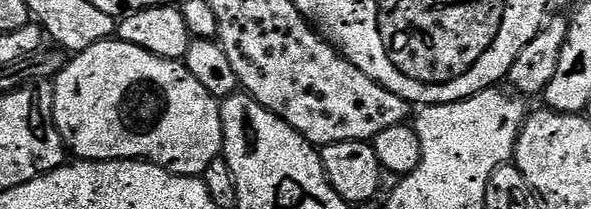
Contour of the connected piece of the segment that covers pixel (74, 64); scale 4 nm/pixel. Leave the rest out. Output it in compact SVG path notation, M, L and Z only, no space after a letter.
M110 39L103 43L95 43L95 47L87 47L87 51L70 56L61 66L61 72L52 78L53 86L53 118L55 127L61 136L61 142L74 158L82 161L150 161L153 165L163 167L169 173L180 177L201 177L207 166L219 156L225 148L221 107L218 98L211 96L207 87L187 71L181 61L163 59L159 55L151 55L151 51L143 51L143 47L135 47L120 39Z

